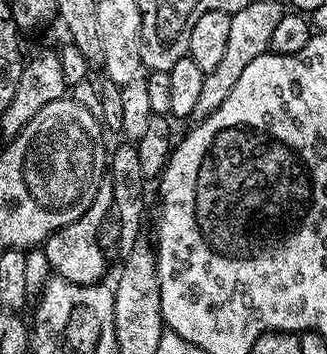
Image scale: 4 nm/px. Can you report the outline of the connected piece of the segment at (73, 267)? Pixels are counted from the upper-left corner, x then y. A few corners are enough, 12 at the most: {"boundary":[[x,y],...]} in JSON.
{"boundary":[[110,173],[73,224],[42,243],[52,271],[83,286],[103,274],[99,229],[112,213]]}

